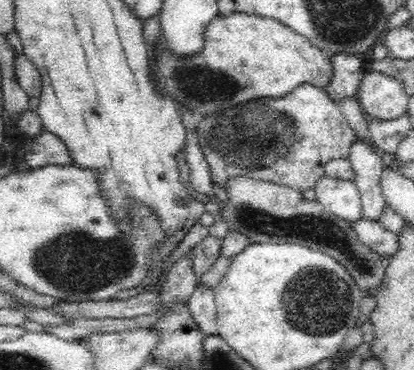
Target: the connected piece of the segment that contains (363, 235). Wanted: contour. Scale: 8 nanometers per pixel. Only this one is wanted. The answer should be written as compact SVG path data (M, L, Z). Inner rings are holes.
M359 218L351 223L358 240L375 253L392 256L397 249L397 234L385 229L380 220Z

